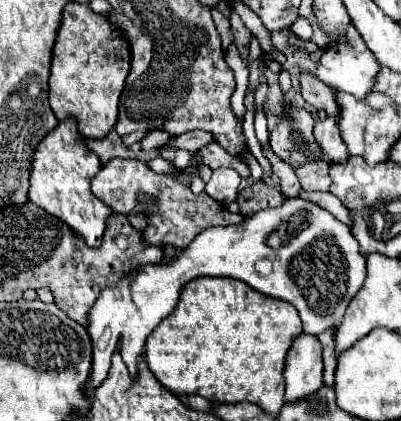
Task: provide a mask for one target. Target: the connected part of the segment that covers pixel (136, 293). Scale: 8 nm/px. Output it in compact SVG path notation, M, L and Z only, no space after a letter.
M289 198L279 208L261 210L261 212L245 218L243 224L239 224L239 226L207 228L187 246L187 250L181 250L173 260L161 262L155 266L139 266L139 270L133 270L131 274L127 274L127 278L123 278L123 282L119 282L119 286L111 286L99 294L99 298L91 306L89 318L87 318L89 320L87 332L93 342L91 374L87 378L87 384L83 386L83 390L87 394L93 392L95 388L99 388L101 382L107 378L109 368L111 368L111 356L115 352L119 352L123 356L123 362L127 364L133 378L139 376L137 360L139 360L139 356L143 356L147 336L153 332L153 328L161 320L165 320L173 312L173 306L179 300L181 288L199 276L237 278L265 296L293 304L301 316L303 332L317 336L331 326L339 326L339 322L343 320L343 314L345 314L351 298L361 290L361 286L365 282L365 258L361 256L359 244L353 238L349 226L343 226L343 222L339 222L333 214L327 214L327 210L319 208L317 204L305 202L301 198Z

